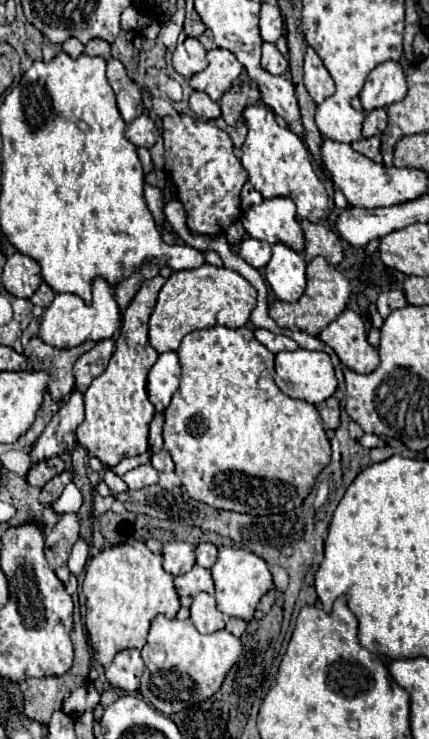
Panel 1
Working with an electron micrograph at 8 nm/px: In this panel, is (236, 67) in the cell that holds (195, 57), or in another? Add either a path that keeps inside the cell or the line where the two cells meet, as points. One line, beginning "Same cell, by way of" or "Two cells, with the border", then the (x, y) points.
Two cells, with the border (189, 80), (191, 77), (193, 77), (193, 75), (195, 75), (195, 73), (200, 73), (208, 67), (208, 59), (206, 56), (206, 52)

